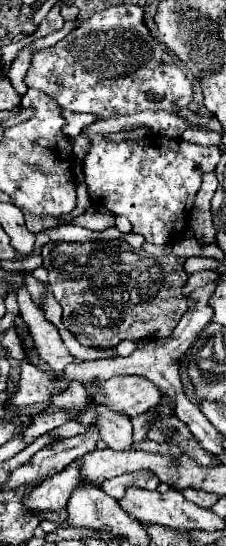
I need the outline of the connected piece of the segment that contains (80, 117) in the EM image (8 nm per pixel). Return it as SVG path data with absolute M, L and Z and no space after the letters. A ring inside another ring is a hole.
M61 110L61 116L65 118L65 126L61 128L61 132L69 138L75 138L77 134L81 134L83 128L87 128L89 124L95 122L93 114L79 114L79 112L71 112L71 110Z

